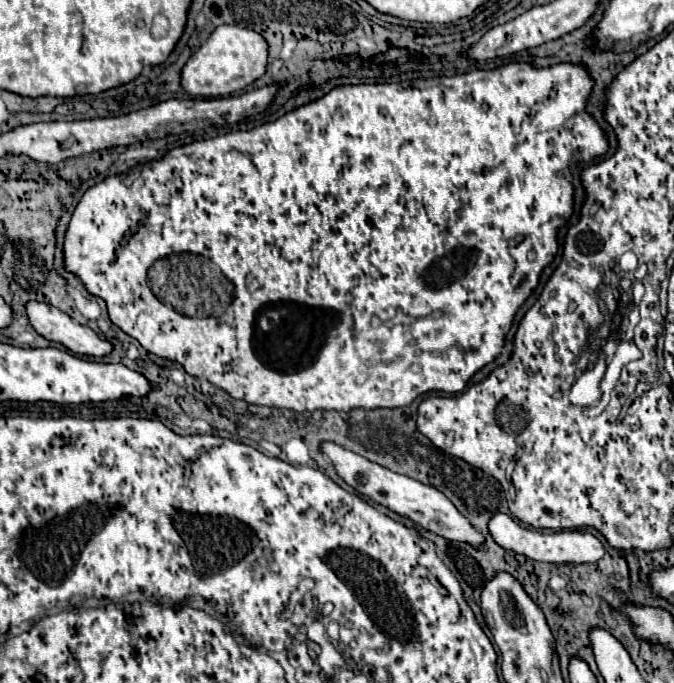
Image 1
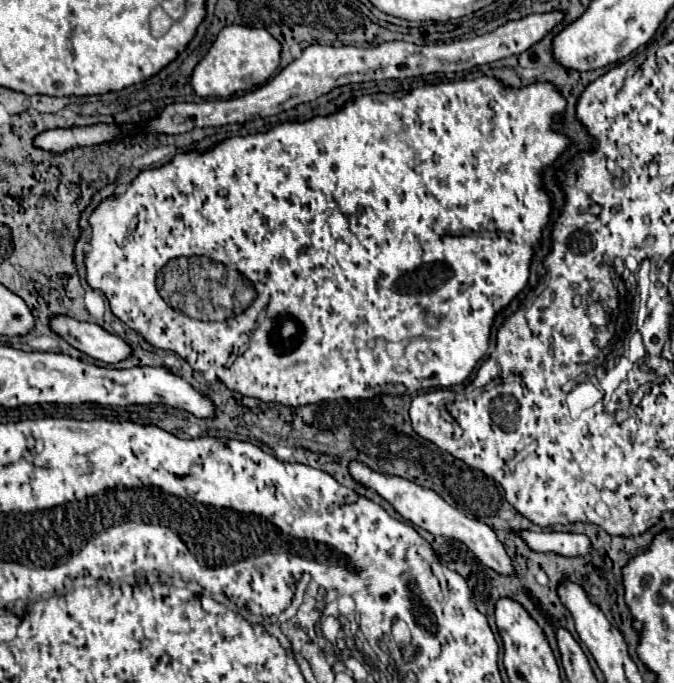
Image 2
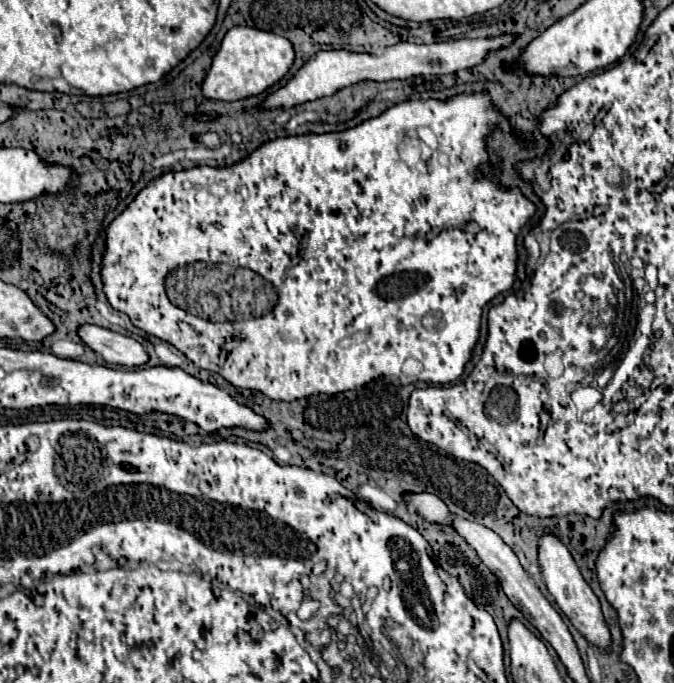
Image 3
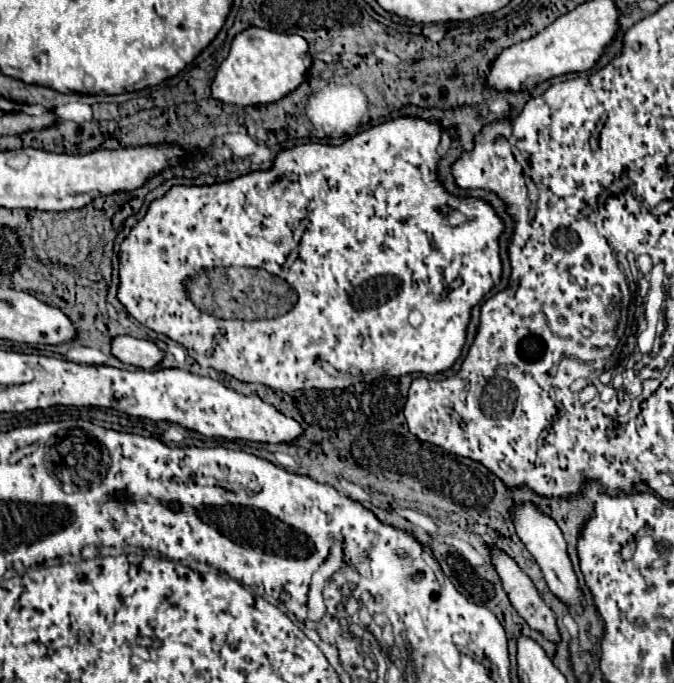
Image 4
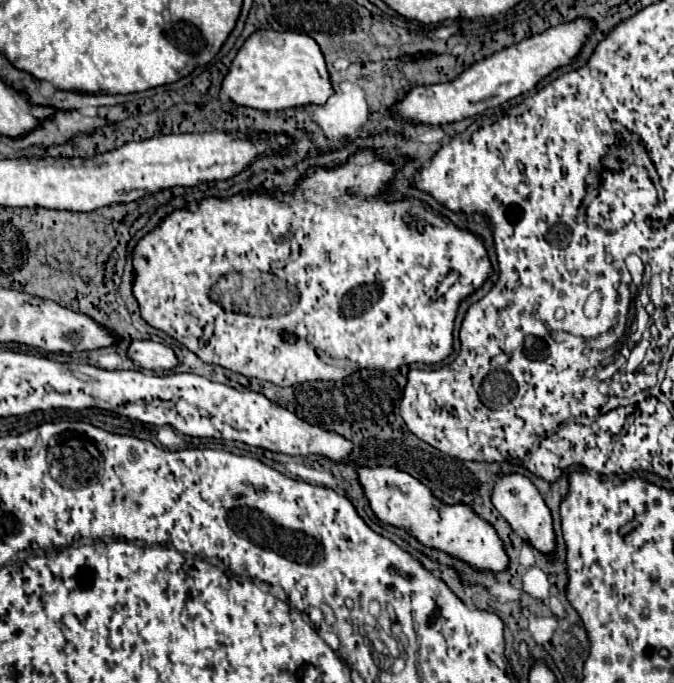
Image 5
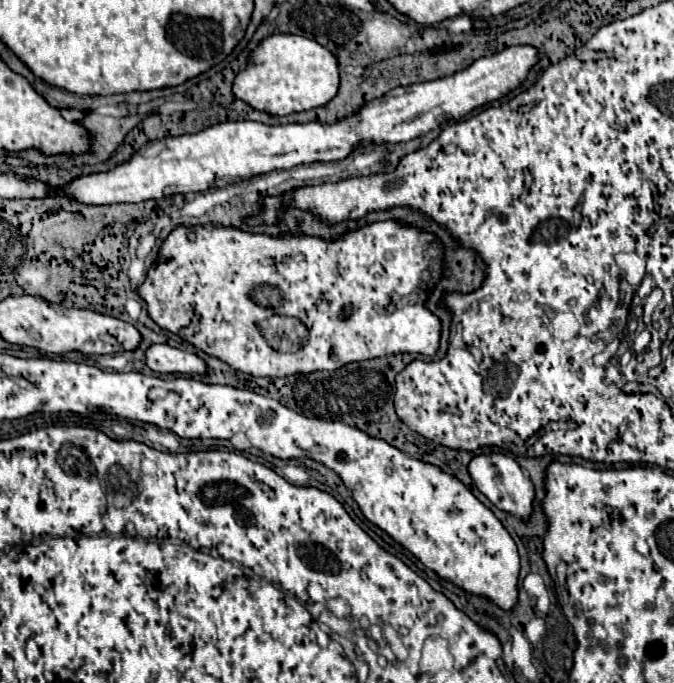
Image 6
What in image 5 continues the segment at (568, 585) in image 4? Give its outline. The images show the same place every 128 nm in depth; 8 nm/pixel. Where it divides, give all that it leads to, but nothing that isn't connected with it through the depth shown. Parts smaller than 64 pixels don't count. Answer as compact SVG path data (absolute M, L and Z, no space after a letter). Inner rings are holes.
M508 474L496 480L494 492L492 492L492 504L496 510L506 518L506 522L512 526L512 530L526 540L530 546L534 546L538 552L548 556L550 562L554 562L554 552L556 552L556 534L552 528L552 514L538 494L536 486L522 474Z

